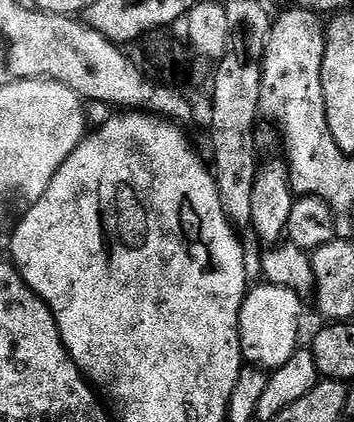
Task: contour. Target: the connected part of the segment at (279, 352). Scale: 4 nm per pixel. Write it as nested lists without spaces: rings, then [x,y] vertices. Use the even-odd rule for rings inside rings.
[[[260,284],[248,292],[243,302],[239,314],[239,340],[242,343],[243,358],[250,366],[272,371],[285,365],[298,348],[303,299],[284,286]]]

